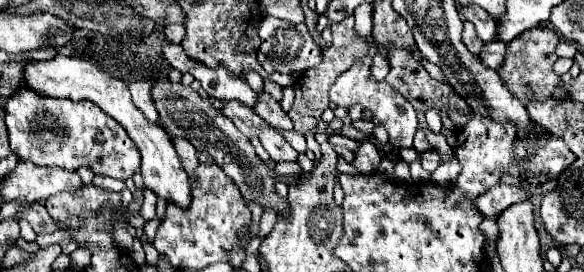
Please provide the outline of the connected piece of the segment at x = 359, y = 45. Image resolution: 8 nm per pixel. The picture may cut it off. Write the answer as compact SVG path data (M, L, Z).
M345 17L339 23L331 25L333 31L333 45L327 49L327 53L323 53L323 61L321 65L307 69L305 75L299 77L299 81L295 81L293 89L295 89L295 103L289 111L289 117L293 121L293 129L297 133L309 133L315 131L323 111L329 107L329 89L335 83L335 79L347 71L355 61L359 61L359 57L363 57L363 53L367 53L367 41L359 41L359 37L355 37L355 17Z

